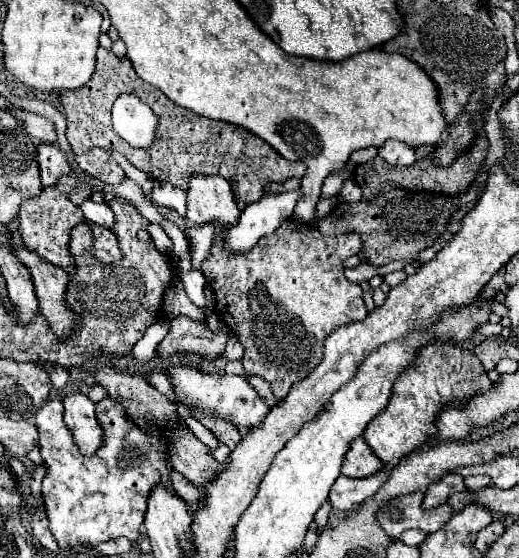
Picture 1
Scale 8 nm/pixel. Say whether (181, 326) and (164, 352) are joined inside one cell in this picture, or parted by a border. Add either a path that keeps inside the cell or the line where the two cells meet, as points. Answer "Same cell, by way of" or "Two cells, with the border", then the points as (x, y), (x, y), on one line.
Same cell, by way of (169, 339)

